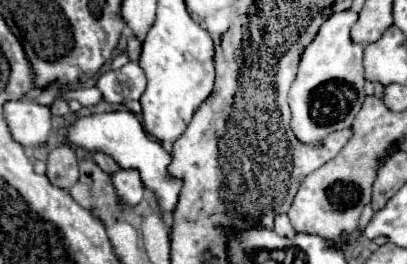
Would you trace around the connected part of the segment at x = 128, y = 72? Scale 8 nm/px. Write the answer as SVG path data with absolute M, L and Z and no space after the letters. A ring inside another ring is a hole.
M129 61L117 71L107 71L97 81L97 89L103 93L107 103L127 103L139 99L145 85L147 79L137 61Z

